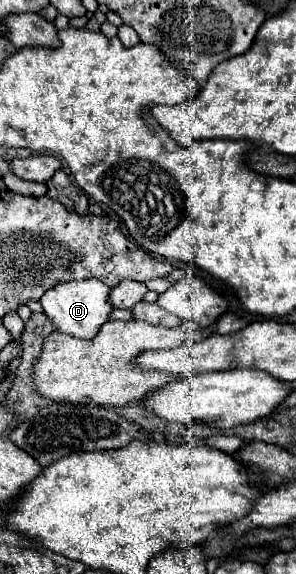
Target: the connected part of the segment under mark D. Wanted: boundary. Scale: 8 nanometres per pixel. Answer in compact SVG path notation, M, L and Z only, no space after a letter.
M94 278L62 282L44 294L40 304L44 308L44 314L50 316L50 320L54 320L54 326L58 332L64 332L76 338L86 338L86 340L98 334L98 330L102 328L104 322L110 320L110 314L114 310L110 304L110 288L104 282Z

